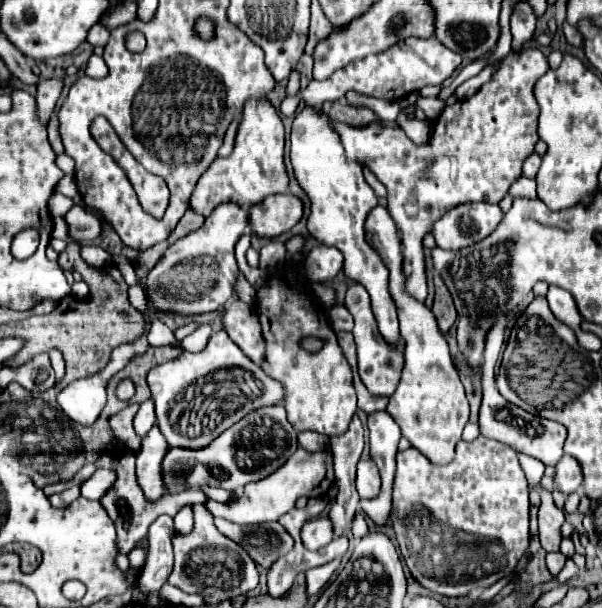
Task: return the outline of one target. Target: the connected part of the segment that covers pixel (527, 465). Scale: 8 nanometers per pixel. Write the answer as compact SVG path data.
M518 453L518 461L520 461L520 467L522 467L524 473L526 473L526 479L528 479L528 483L530 483L530 489L534 489L536 485L540 485L540 477L544 475L546 465L540 463L538 459L534 459L534 457L530 457L530 455L522 455L522 453Z

